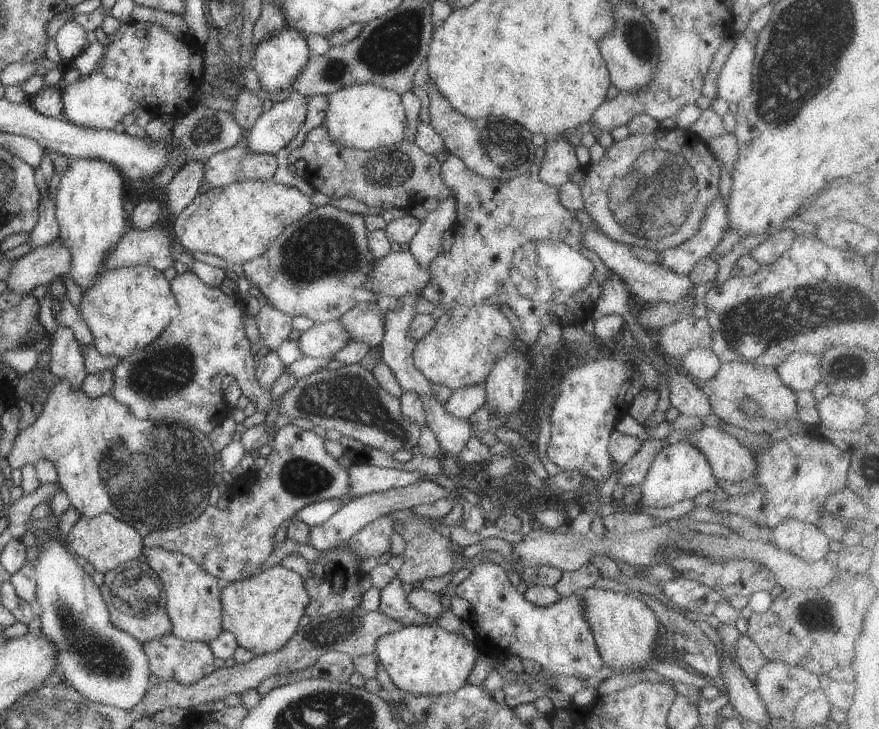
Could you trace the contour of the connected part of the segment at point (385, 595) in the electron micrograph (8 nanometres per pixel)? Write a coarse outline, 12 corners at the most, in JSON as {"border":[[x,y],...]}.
{"border":[[394,576],[380,594],[380,612],[405,626],[433,624],[406,600]]}

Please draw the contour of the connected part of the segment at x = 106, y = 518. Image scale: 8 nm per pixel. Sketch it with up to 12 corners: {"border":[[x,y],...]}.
{"border":[[104,512],[81,516],[68,549],[96,572],[138,558],[144,535]]}

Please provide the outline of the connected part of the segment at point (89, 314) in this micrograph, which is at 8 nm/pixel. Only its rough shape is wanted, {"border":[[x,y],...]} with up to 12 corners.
{"border":[[136,265],[98,273],[79,306],[104,356],[148,346],[180,312]]}

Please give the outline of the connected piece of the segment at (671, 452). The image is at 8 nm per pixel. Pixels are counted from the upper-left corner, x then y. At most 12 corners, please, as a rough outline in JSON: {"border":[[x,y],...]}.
{"border":[[664,445],[640,483],[642,508],[715,490],[706,456]]}

